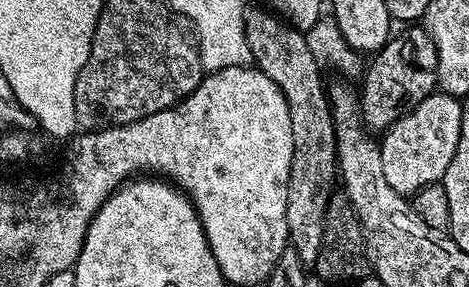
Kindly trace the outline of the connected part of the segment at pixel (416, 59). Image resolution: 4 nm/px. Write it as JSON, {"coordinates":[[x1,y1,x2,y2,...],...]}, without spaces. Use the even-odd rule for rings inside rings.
{"coordinates":[[407,26,404,32,396,31,387,44,370,57,371,65,362,73,363,92,361,88,361,111,363,123,368,129,386,130,405,114,409,114,426,96,436,91,437,81,437,46,433,44,433,38,427,33,426,27]]}

